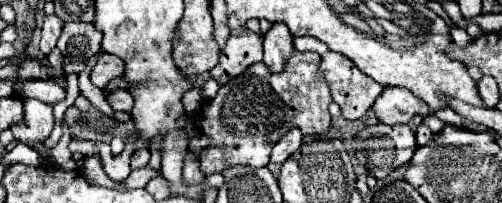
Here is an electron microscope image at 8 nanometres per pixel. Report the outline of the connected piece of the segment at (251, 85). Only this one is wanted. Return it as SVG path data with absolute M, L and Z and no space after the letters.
M293 52L285 70L279 74L271 74L267 70L267 66L263 62L249 66L245 74L241 74L239 78L233 78L227 86L221 86L217 96L203 104L201 112L197 114L197 124L203 130L203 134L207 138L213 140L213 146L209 146L201 156L201 172L213 174L213 172L221 172L225 168L237 166L237 164L247 164L247 166L267 166L269 164L269 154L273 150L273 146L279 142L279 138L283 134L287 134L291 128L299 128L303 134L323 134L331 128L331 116L329 116L329 102L331 102L331 94L329 88L325 86L323 76L319 74L319 62L321 56L315 52Z

